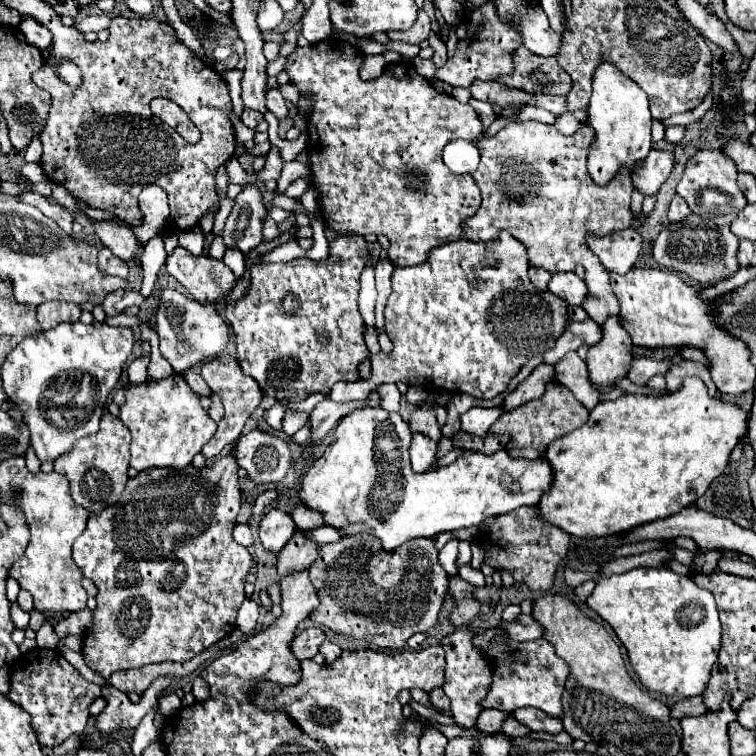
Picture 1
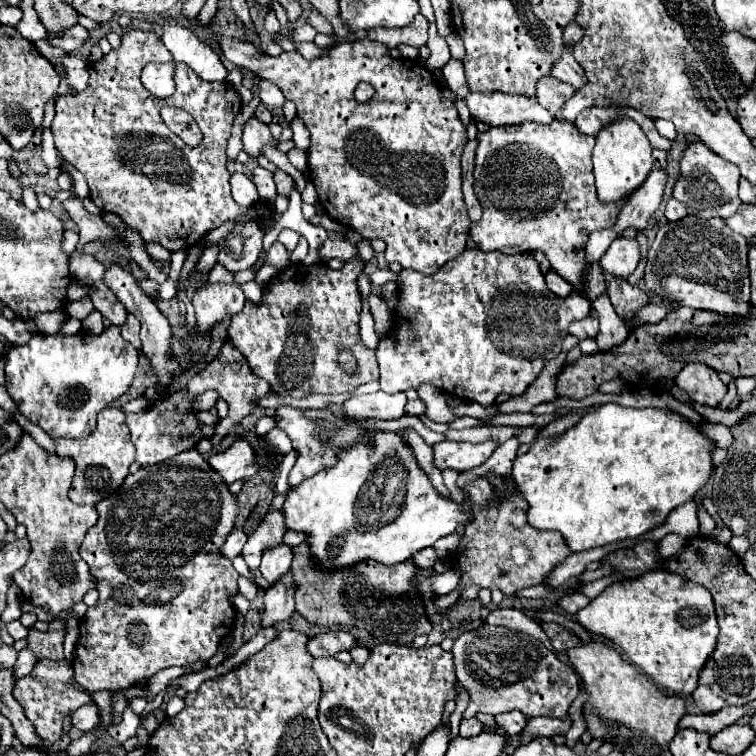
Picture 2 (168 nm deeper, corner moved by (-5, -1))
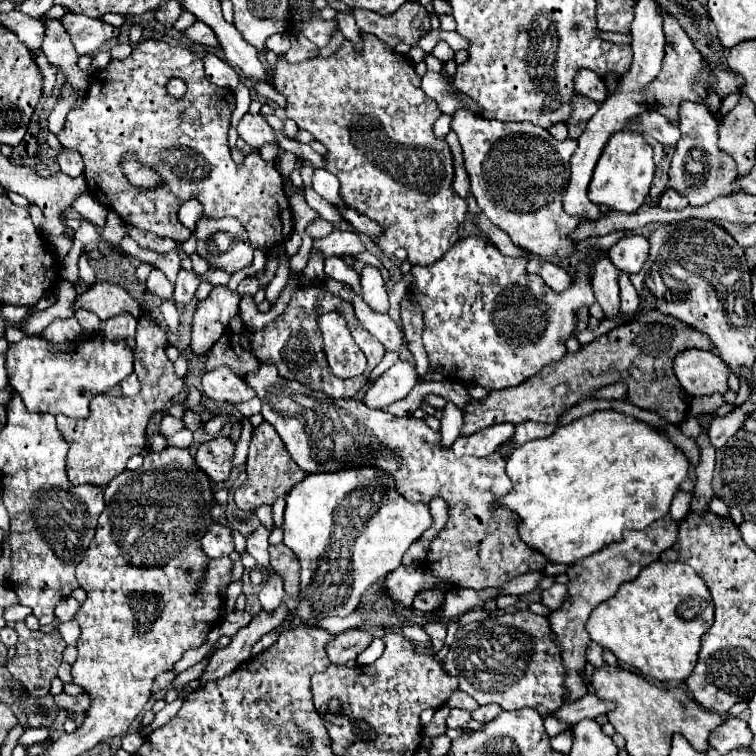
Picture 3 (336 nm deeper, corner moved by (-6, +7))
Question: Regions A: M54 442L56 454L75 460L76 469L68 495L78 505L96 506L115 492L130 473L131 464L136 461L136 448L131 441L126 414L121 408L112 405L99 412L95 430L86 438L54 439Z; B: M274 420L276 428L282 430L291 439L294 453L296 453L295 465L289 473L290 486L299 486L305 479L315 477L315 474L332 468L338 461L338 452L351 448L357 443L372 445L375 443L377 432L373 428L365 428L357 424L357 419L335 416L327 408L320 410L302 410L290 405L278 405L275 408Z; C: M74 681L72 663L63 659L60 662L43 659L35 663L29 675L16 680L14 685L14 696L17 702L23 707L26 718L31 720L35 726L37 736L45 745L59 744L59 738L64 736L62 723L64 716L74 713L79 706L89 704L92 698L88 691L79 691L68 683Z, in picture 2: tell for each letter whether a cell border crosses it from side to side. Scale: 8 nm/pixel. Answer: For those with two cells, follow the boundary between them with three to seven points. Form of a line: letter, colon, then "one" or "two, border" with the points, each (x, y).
A: one
B: one
C: one

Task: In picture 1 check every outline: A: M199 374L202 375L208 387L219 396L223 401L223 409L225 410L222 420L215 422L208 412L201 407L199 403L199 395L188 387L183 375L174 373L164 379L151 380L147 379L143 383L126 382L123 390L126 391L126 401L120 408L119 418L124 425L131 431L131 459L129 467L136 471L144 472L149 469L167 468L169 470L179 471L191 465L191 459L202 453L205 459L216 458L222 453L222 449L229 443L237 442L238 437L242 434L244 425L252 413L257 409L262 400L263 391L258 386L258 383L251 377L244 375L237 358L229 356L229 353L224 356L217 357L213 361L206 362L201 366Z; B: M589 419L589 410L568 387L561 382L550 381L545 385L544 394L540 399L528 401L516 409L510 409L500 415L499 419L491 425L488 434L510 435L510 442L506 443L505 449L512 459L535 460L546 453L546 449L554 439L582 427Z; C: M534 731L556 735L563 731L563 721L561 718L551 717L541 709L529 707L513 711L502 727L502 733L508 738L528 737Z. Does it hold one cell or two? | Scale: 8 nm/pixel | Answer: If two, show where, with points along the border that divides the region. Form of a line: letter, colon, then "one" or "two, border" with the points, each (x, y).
A: two, border (217, 422), (216, 429), (202, 445), (201, 452)
B: one
C: two, border (511, 716), (522, 722), (533, 731)

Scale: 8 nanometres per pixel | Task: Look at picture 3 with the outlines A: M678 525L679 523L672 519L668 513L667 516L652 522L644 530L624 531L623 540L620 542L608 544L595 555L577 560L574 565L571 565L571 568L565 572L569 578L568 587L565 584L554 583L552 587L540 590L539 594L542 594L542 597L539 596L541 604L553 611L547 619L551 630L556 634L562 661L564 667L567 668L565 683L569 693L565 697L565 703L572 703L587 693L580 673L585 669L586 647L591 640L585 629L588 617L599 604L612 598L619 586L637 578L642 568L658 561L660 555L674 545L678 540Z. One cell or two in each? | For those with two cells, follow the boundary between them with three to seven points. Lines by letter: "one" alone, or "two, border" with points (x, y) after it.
A: two, border (567, 587), (567, 598), (553, 611)

